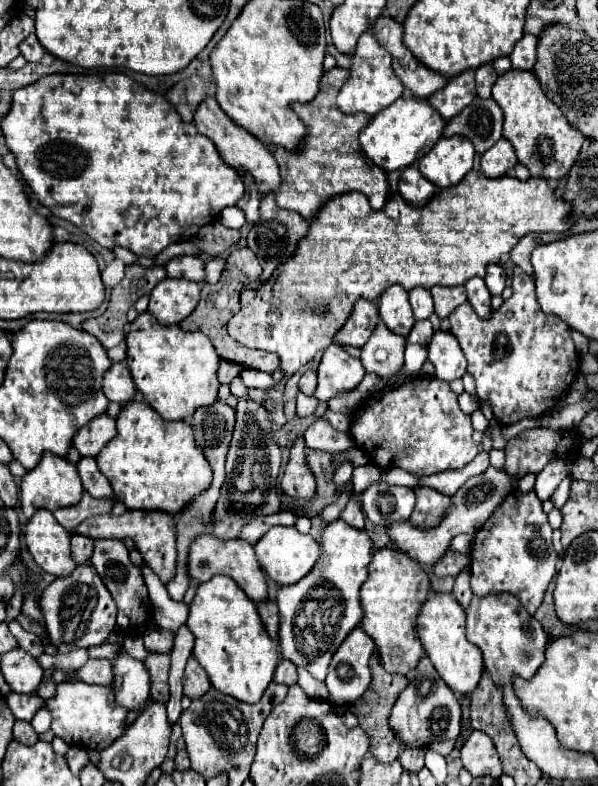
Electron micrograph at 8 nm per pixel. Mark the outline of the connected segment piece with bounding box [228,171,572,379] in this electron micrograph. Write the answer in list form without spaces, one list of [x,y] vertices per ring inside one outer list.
[[[470,171],[458,185],[438,191],[424,207],[412,207],[402,201],[400,195],[392,195],[384,209],[374,211],[364,193],[344,193],[338,195],[338,199],[330,199],[320,209],[310,223],[308,237],[298,243],[294,259],[282,263],[262,289],[242,291],[242,309],[230,319],[228,333],[246,347],[268,349],[270,353],[280,355],[280,369],[288,379],[288,375],[294,375],[318,351],[334,341],[334,335],[346,323],[358,299],[374,301],[394,283],[402,285],[406,291],[414,287],[464,285],[472,277],[484,277],[486,267],[490,263],[500,263],[502,255],[508,255],[524,235],[568,231],[570,227],[572,203],[556,199],[554,189],[540,175],[520,181],[514,175],[486,177],[482,171]]]

